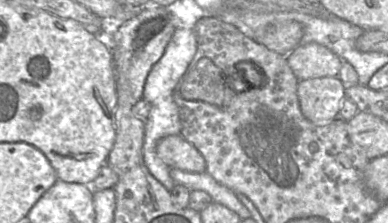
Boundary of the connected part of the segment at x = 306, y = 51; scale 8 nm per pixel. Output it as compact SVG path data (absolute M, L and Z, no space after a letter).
M318 43L299 45L287 56L287 61L299 81L339 76L342 59Z

